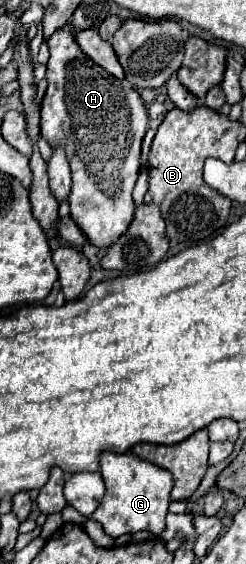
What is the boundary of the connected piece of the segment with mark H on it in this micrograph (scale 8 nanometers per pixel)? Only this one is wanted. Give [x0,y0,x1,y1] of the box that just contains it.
[40,23,148,249]

